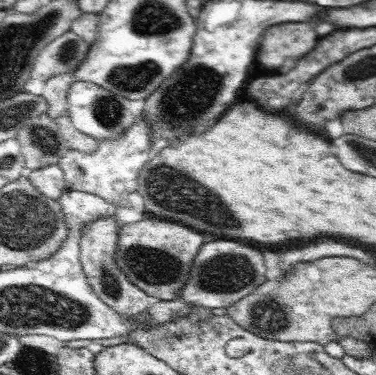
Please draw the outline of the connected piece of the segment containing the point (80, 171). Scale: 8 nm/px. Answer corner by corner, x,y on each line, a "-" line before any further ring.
138,114
136,122
116,140
100,140
94,153
68,150
59,161
64,170
67,190
92,193
104,197
108,203
116,203
124,193
137,192
139,175
144,165
152,159
156,151
152,131
144,114

